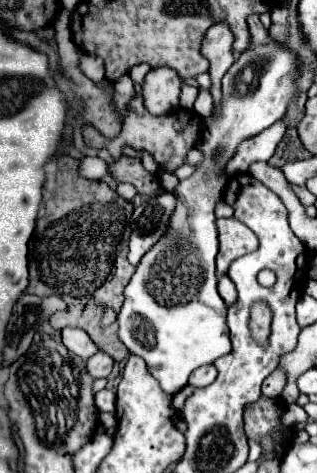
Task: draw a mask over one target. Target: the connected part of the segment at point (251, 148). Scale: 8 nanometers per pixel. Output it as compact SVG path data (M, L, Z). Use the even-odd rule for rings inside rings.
M279 120L279 122L275 122L275 126L269 126L259 136L247 138L245 142L241 142L235 156L227 162L227 174L247 172L249 164L257 162L257 160L267 162L275 154L275 148L281 142L283 134L285 134L285 124L283 124L283 120Z

